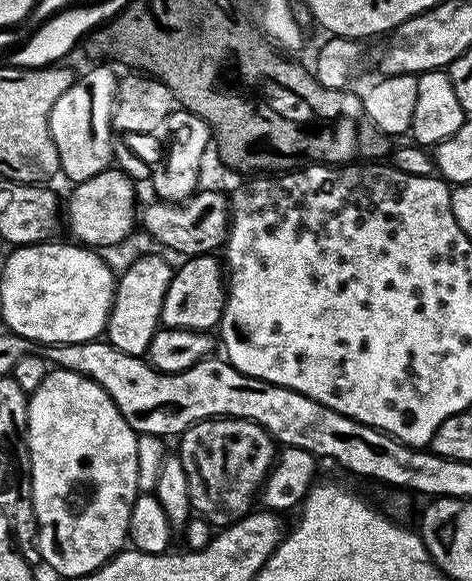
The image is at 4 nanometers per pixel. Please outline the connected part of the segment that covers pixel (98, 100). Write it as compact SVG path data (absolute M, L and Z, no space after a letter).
M93 65L85 76L74 78L71 89L55 101L55 109L51 109L49 128L51 137L55 141L55 149L59 153L60 174L70 179L70 184L76 185L95 177L95 173L105 171L115 155L115 132L113 130L113 105L117 102L117 84L119 75L109 65Z

